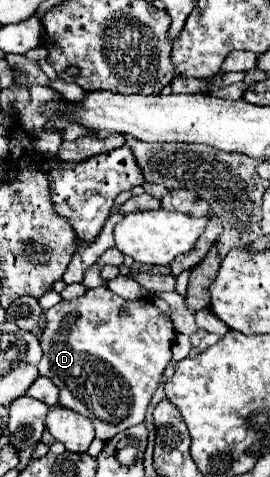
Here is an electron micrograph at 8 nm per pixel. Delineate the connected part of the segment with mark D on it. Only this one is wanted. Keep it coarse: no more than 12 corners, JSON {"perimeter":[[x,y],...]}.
{"perimeter":[[108,286],[46,310],[40,376],[96,438],[144,422],[176,340]]}

